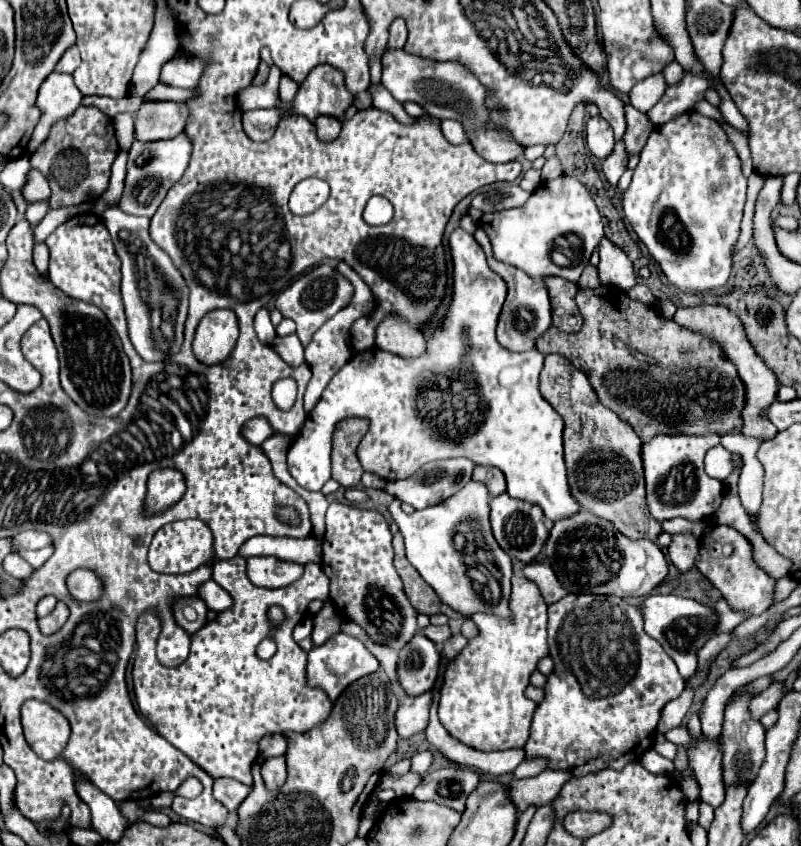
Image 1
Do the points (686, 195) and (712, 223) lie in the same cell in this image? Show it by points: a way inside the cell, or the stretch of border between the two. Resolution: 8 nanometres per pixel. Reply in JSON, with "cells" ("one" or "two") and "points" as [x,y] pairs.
{"cells":"one","points":[[704,206]]}

